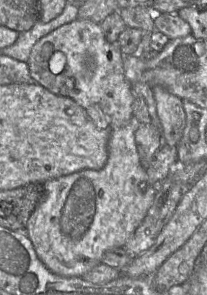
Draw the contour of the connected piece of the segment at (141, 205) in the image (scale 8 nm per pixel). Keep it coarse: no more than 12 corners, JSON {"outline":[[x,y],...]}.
{"outline":[[76,19],[39,39],[35,83],[98,107],[108,159],[44,183],[25,233],[56,275],[122,248],[156,195],[118,43]]}

